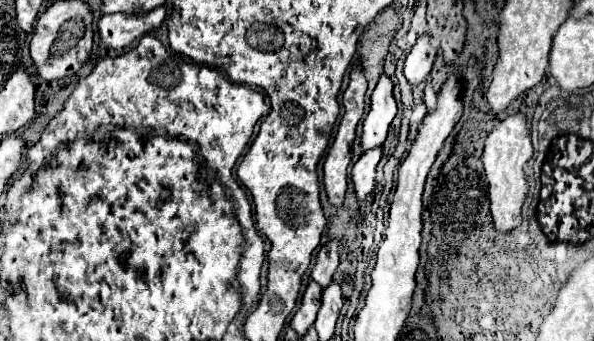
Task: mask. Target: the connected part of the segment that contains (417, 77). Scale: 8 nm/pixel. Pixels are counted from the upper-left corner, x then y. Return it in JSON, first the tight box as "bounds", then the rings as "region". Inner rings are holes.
{"bounds":[405,35,437,85],"region":[[[421,35],[405,59],[405,77],[411,85],[417,85],[429,77],[435,55],[437,49],[431,45],[431,35]]]}

